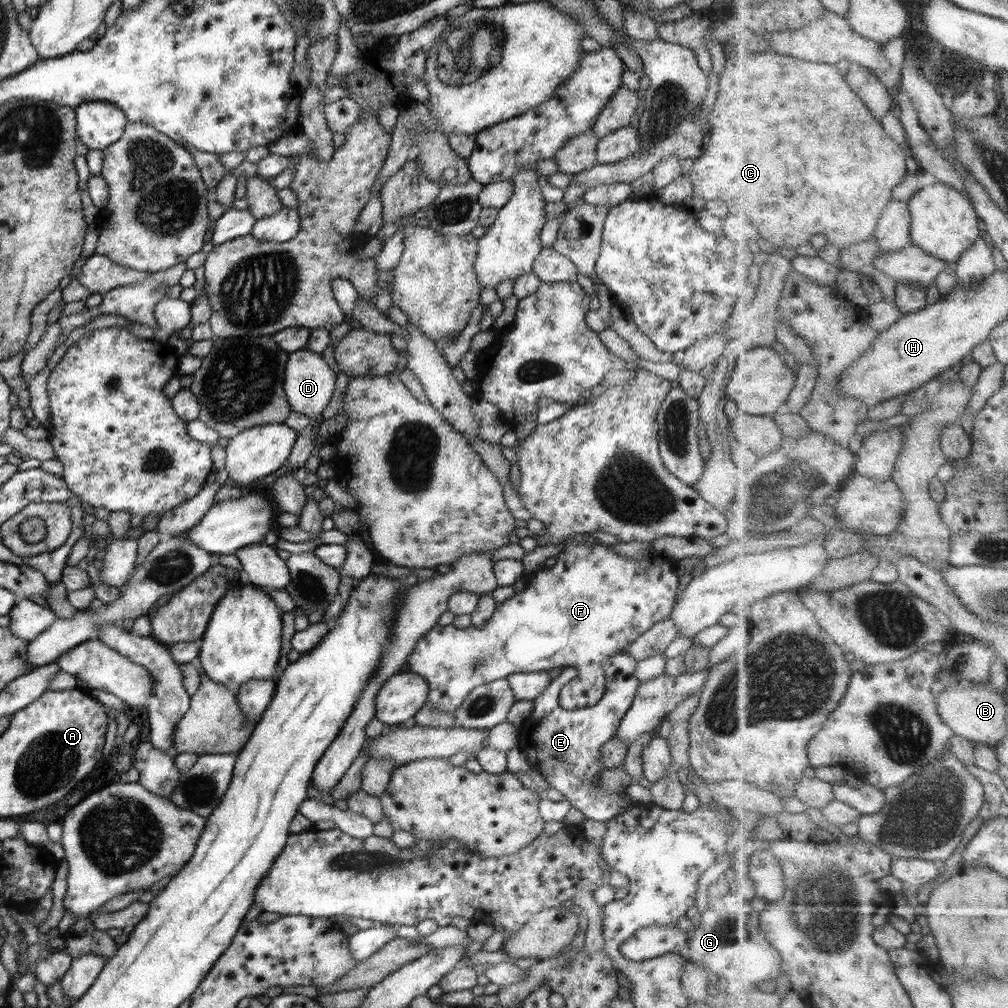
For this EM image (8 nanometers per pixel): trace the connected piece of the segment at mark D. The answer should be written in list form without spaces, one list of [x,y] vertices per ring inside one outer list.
[[[302,349],[289,353],[285,364],[285,378],[283,388],[290,408],[298,414],[308,416],[312,426],[318,430],[322,418],[322,411],[334,396],[335,382],[337,375],[334,370],[324,361],[321,354],[312,350]]]

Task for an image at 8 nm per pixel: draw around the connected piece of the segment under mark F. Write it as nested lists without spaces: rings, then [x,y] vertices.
[[[588,536],[588,541],[574,541],[566,539],[563,541],[564,549],[558,555],[556,555],[556,563],[552,566],[552,570],[546,570],[544,567],[540,568],[540,572],[536,571],[536,576],[532,576],[532,582],[528,583],[528,590],[515,592],[514,596],[507,599],[502,603],[498,603],[496,610],[492,613],[492,616],[482,624],[482,628],[478,626],[470,625],[464,629],[454,627],[454,625],[442,626],[440,624],[434,626],[430,632],[424,634],[424,638],[420,638],[417,646],[412,650],[407,665],[410,667],[410,672],[418,674],[424,678],[424,681],[429,685],[429,698],[428,704],[431,708],[436,707],[440,711],[446,711],[446,713],[452,714],[458,706],[462,705],[462,702],[472,693],[474,688],[481,686],[488,682],[495,682],[499,679],[506,679],[510,674],[522,673],[522,672],[553,672],[556,669],[560,669],[562,666],[571,667],[577,671],[576,678],[570,680],[569,684],[566,684],[559,695],[559,706],[565,710],[577,710],[583,707],[595,706],[600,702],[602,695],[606,693],[606,676],[604,671],[604,664],[617,653],[622,653],[625,648],[628,647],[640,634],[648,632],[654,624],[662,622],[669,618],[674,607],[675,602],[678,600],[677,594],[679,593],[680,578],[676,575],[675,565],[676,563],[662,555],[651,554],[649,557],[642,558],[642,560],[633,560],[630,557],[620,556],[616,553],[610,545],[606,545],[596,537]]]

